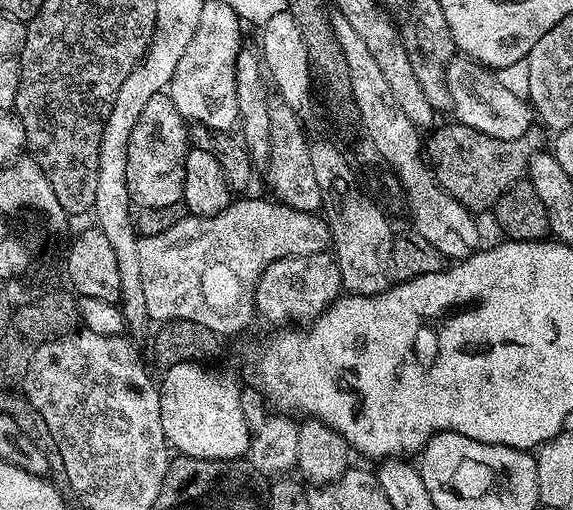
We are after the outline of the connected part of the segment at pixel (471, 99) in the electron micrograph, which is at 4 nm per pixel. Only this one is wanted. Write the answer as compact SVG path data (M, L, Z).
M456 55L447 68L447 86L453 106L454 120L465 127L473 127L473 131L481 131L491 135L493 139L517 139L525 135L533 127L533 109L524 98L513 95L506 87L501 87L498 76L492 70L482 66L469 57Z

